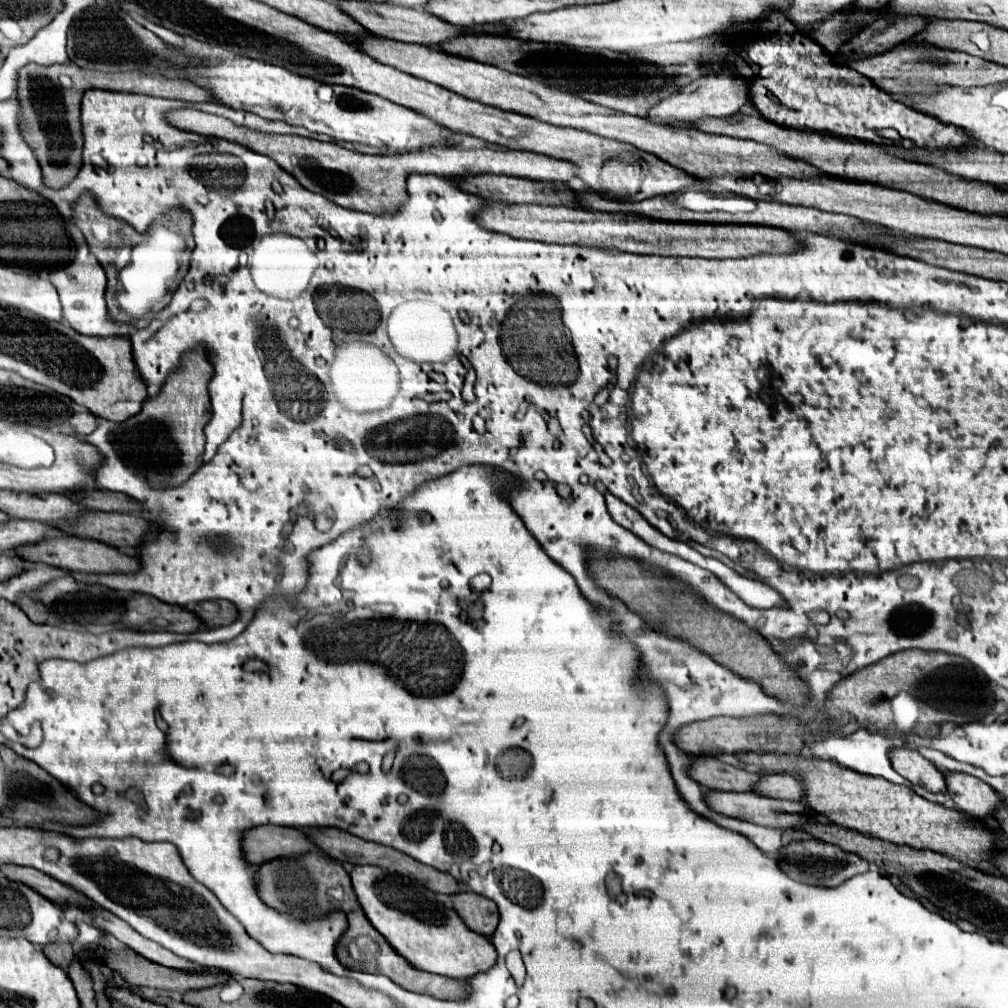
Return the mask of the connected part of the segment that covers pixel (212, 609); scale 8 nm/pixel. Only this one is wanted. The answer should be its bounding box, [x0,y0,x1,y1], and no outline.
[195,601,239,627]

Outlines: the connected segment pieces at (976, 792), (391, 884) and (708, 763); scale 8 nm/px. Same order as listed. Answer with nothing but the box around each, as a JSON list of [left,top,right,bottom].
[[945,773,1003,819],[351,865,497,981],[689,757,761,791]]

